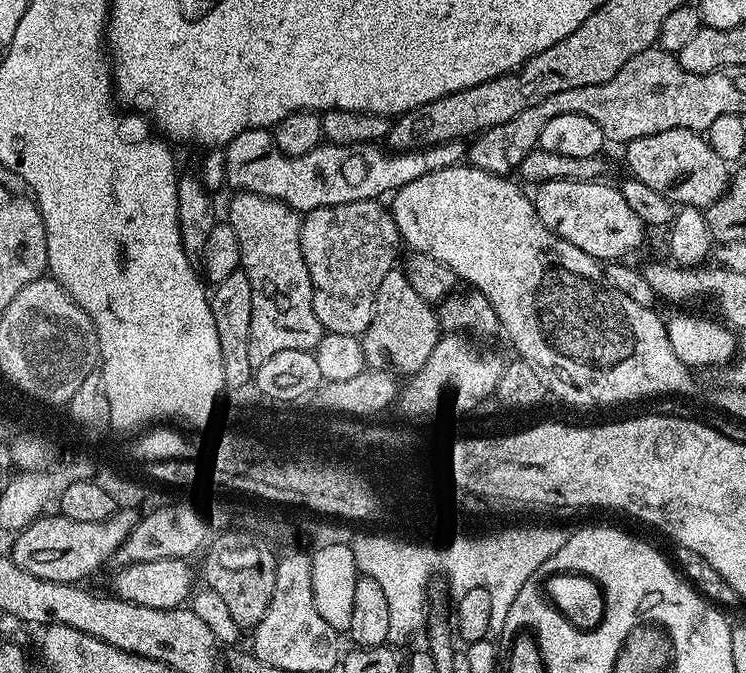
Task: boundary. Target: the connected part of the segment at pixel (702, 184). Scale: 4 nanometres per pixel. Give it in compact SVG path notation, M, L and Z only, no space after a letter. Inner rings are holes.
M685 128L662 130L662 134L646 134L637 140L627 141L624 160L628 163L631 175L638 182L646 182L658 190L676 206L689 208L708 208L728 188L730 183L729 161L718 158L708 145L707 139L699 132Z

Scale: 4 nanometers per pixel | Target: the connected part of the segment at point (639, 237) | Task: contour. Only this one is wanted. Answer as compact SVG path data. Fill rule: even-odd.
M555 180L539 185L534 192L538 218L554 234L578 246L601 262L623 261L644 240L646 225L630 210L619 187L587 180Z

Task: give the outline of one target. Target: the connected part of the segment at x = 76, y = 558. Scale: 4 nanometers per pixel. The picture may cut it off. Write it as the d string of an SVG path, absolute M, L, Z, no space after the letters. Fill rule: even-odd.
M121 508L110 519L102 522L74 522L59 514L48 515L37 516L32 523L15 533L16 541L12 544L10 555L15 564L22 566L22 570L26 570L26 574L34 574L34 578L39 580L62 582L63 584L84 582L87 576L94 575L108 559L111 561L116 551L119 550L120 543L134 530L138 519L138 512L135 508Z

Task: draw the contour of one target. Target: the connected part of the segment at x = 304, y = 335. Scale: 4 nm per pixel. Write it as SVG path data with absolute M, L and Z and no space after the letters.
M237 191L236 196L228 204L228 216L226 222L234 230L234 234L238 234L238 242L240 243L240 268L246 274L246 278L250 278L250 290L252 291L252 317L250 318L250 362L253 366L268 361L273 354L278 354L282 350L306 350L307 352L315 350L320 339L326 335L322 323L314 314L314 298L312 297L312 284L310 271L306 266L306 259L303 258L302 246L300 245L300 226L302 221L301 213L295 212L290 205L282 200L271 200L265 196L259 196L253 192Z

